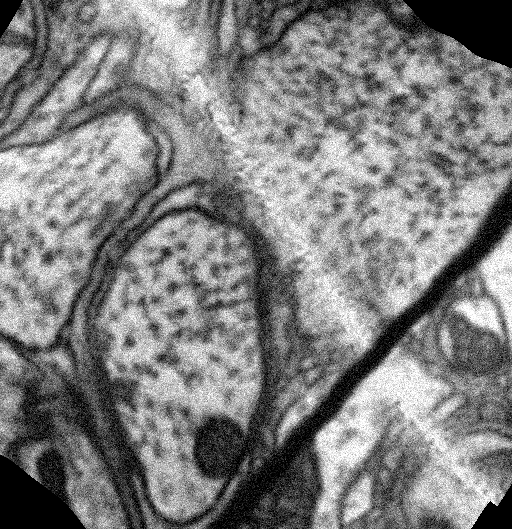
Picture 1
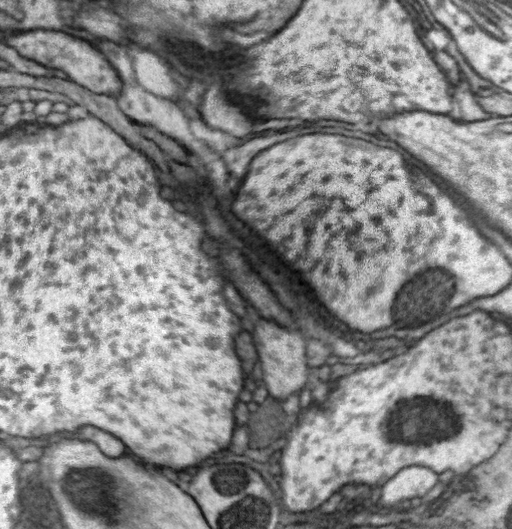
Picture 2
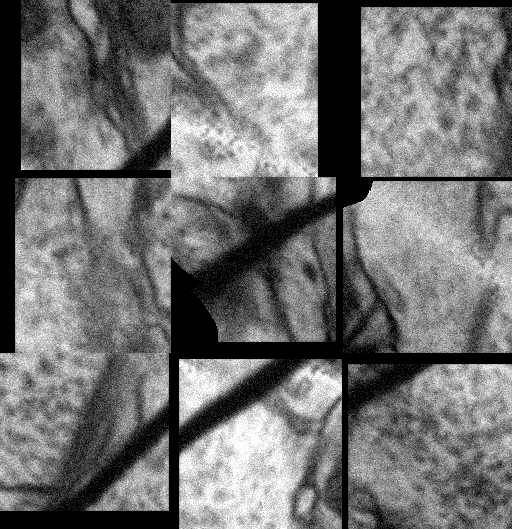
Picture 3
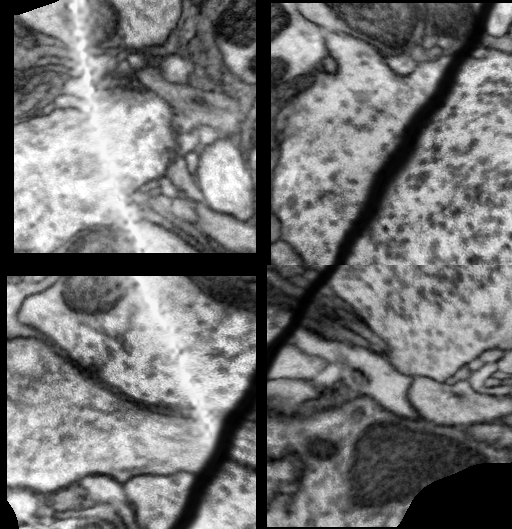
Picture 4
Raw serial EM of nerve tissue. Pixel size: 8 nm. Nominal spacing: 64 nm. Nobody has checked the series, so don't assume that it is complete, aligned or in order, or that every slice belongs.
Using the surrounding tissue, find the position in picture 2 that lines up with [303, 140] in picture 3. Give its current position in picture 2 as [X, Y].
[356, 396]

